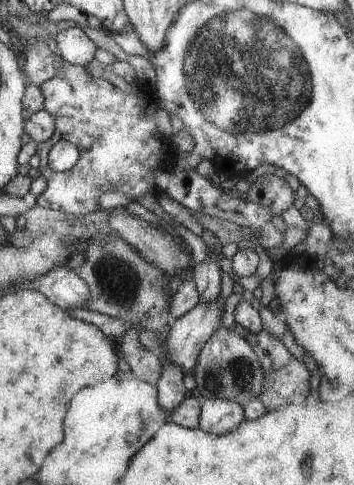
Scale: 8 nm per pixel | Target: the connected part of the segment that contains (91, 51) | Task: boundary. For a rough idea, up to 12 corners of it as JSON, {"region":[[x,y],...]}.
{"region":[[76,25],[56,35],[59,57],[87,66],[97,45]]}

